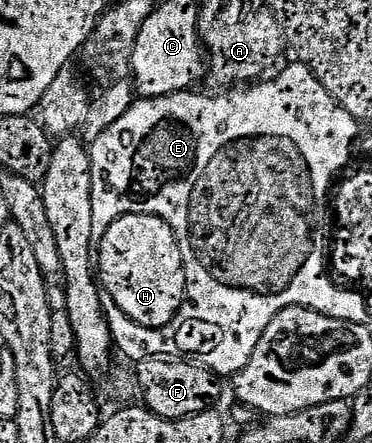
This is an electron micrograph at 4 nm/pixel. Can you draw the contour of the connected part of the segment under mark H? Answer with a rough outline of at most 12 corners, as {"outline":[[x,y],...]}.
{"outline":[[157,215],[116,219],[97,245],[102,290],[160,330],[186,300],[185,262]]}

